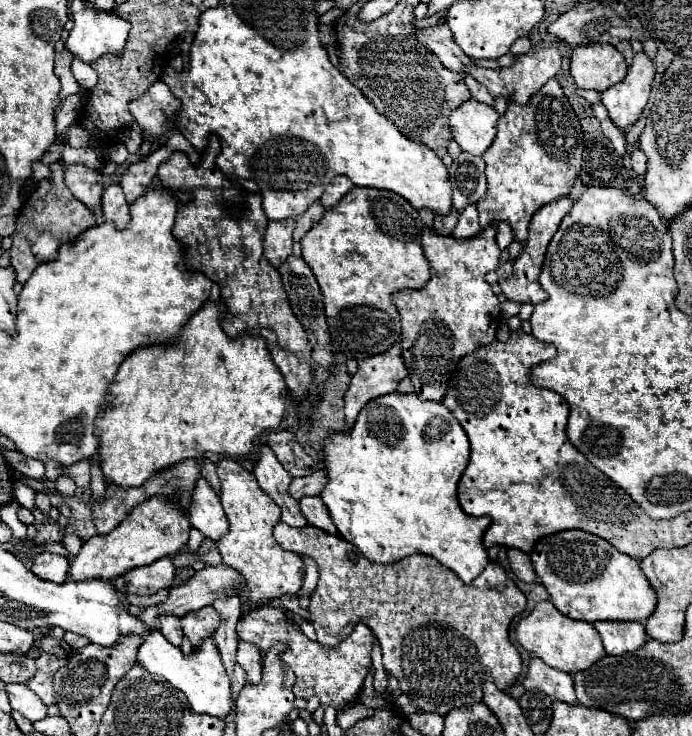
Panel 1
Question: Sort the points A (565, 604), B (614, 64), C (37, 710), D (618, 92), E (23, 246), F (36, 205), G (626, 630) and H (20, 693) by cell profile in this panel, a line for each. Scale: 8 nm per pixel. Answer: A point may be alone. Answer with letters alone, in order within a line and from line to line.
A
B
C H
D
E F
G

